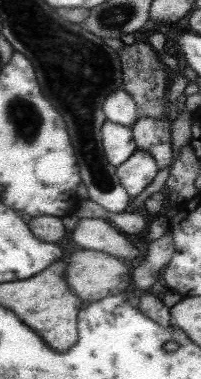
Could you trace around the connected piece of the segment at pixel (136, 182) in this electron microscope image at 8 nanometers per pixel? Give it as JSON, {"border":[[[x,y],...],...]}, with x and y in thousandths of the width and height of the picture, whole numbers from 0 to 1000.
{"border":[[[677,391],[622,427],[577,438],[572,459],[637,517],[672,520],[761,475],[781,451],[781,435],[741,401]]]}

